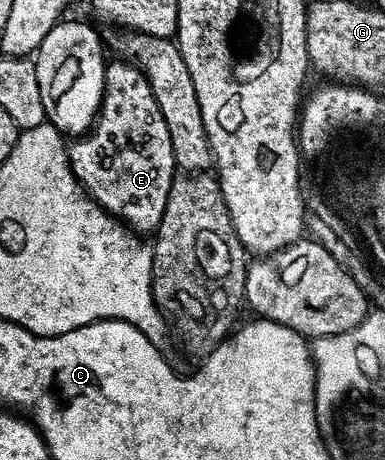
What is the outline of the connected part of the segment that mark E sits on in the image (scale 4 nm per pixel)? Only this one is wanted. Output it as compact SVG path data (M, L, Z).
M114 61L106 64L106 88L94 126L69 144L70 167L78 182L86 188L86 194L95 199L109 215L121 221L135 233L157 232L168 195L176 178L176 164L172 153L172 137L168 134L168 121L152 97L152 85L140 68L129 61Z

